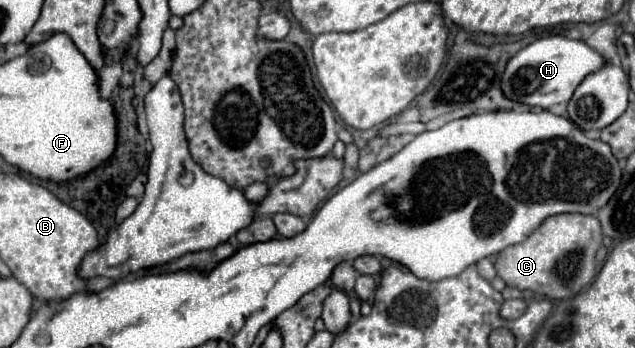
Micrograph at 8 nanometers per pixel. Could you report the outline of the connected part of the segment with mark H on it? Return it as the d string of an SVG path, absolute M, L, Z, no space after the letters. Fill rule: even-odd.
M551 35L545 39L537 39L517 55L513 55L503 73L503 95L511 101L519 101L531 107L549 109L557 103L567 103L571 99L575 87L599 67L605 65L605 59L585 45L583 41L573 41L561 35Z

